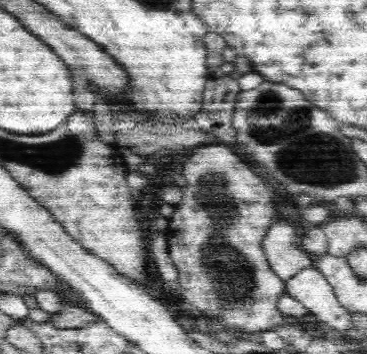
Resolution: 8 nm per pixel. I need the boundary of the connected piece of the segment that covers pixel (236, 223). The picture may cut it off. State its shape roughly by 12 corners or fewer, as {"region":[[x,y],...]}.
{"region":[[227,144],[177,170],[177,294],[236,335],[297,322],[269,186]]}

